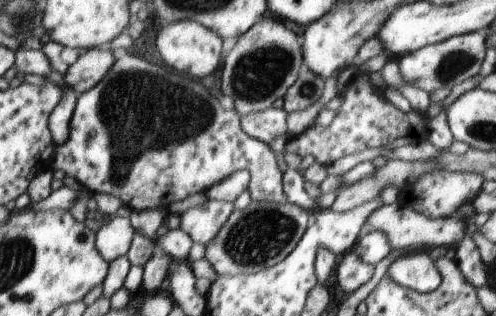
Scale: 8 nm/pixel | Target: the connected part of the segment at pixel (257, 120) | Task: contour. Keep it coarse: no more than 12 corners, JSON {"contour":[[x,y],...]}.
{"contour":[[283,108],[239,116],[248,136],[268,144],[286,132]]}

